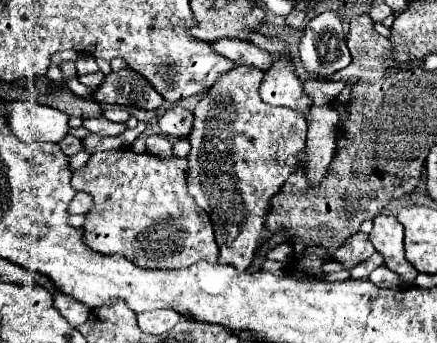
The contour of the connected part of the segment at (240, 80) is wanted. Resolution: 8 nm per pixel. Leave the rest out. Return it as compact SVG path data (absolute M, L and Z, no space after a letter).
M238 65L212 91L208 91L194 109L194 129L190 133L192 151L188 155L188 193L194 201L210 213L216 241L220 247L218 263L228 263L236 271L244 271L264 237L270 237L264 229L264 217L270 203L270 197L278 193L290 171L294 169L298 153L306 147L306 119L302 113L292 111L290 107L272 107L266 105L260 95L260 71L250 65Z

